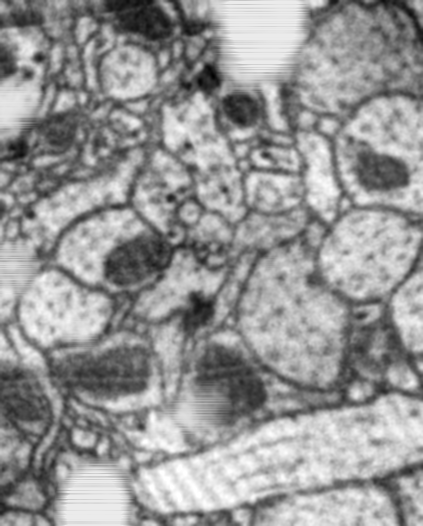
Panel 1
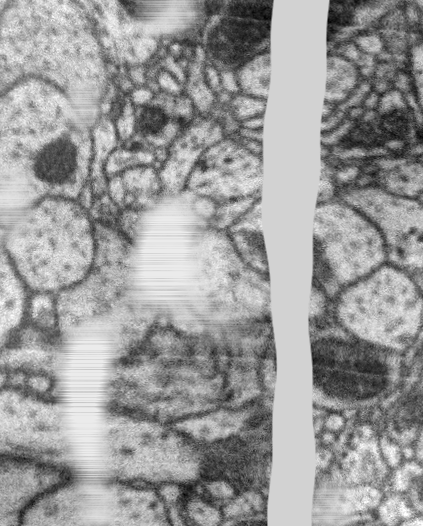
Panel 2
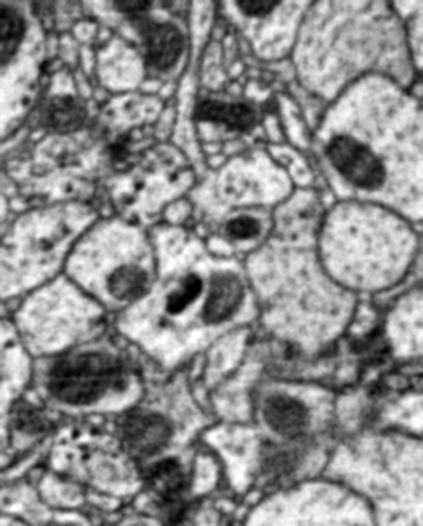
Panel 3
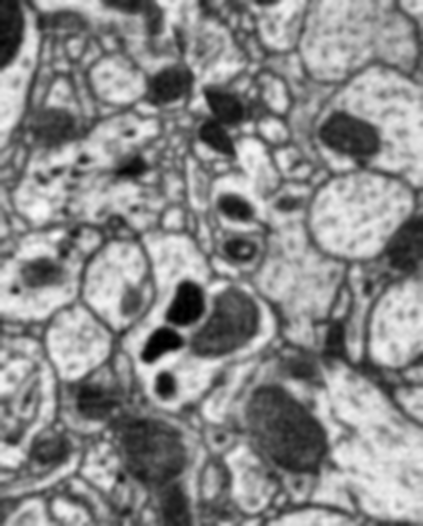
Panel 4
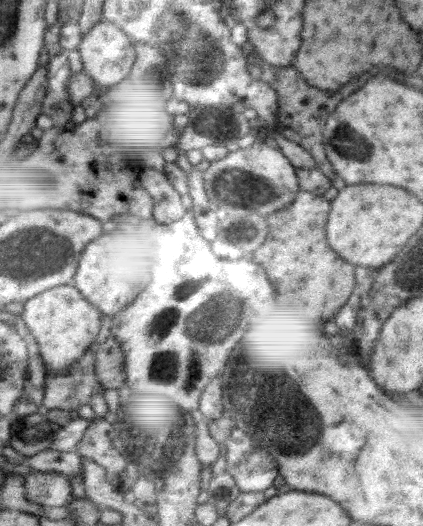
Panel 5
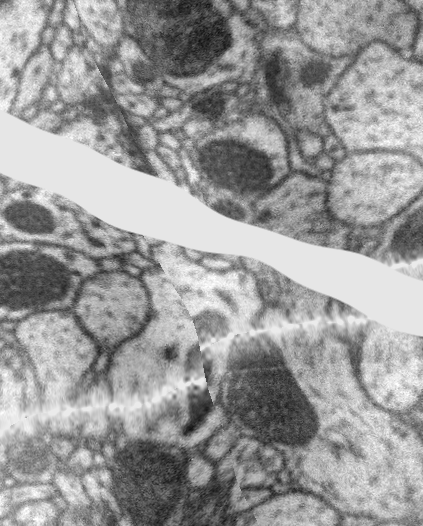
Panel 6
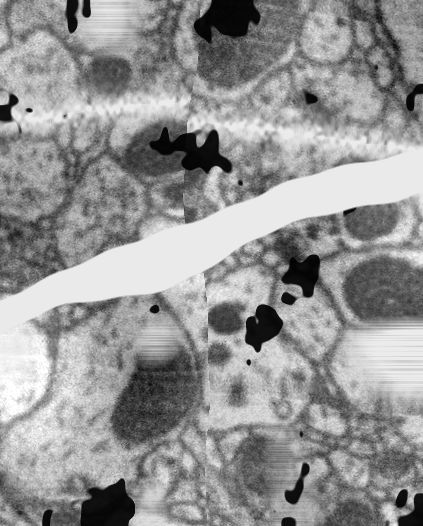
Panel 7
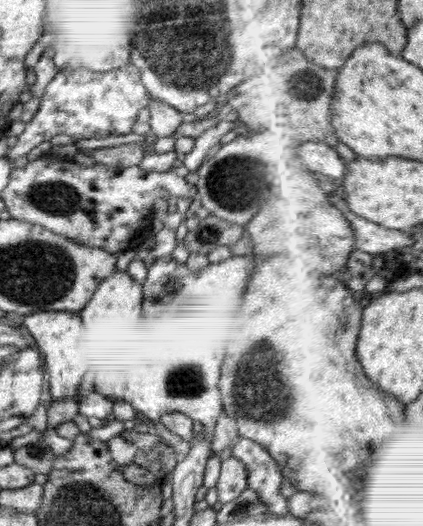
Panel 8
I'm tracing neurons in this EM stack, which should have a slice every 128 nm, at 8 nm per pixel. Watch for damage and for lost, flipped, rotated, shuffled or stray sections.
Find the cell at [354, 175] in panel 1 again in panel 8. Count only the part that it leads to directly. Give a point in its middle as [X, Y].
[386, 105]

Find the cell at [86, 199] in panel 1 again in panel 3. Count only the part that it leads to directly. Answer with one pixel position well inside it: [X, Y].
[34, 253]

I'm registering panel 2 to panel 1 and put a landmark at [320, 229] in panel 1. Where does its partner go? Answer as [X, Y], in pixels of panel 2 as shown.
[98, 226]

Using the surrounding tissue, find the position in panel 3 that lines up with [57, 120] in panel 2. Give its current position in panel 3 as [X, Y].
[353, 125]

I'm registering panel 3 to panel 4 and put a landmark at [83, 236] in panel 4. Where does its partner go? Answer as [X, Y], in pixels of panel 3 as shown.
[77, 220]

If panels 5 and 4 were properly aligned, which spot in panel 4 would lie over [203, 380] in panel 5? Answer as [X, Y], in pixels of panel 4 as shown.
[205, 400]

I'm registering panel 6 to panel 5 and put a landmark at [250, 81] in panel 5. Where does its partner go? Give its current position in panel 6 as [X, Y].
[248, 49]

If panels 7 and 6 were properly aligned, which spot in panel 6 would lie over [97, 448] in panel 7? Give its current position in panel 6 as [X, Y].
[322, 442]

